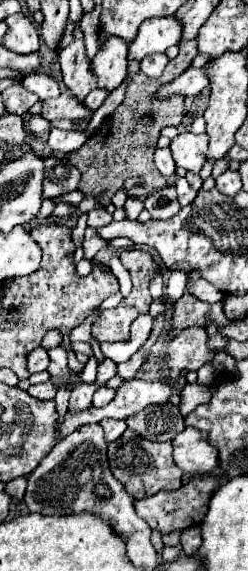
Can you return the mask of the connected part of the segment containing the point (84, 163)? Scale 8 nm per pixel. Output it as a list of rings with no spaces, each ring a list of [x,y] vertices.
[[[190,39],[186,43],[180,43],[180,55],[172,59],[162,77],[150,79],[142,73],[126,77],[126,95],[124,101],[116,107],[116,111],[104,119],[100,129],[86,139],[86,143],[74,151],[66,153],[65,158],[78,167],[82,173],[82,179],[78,183],[78,191],[84,193],[84,197],[98,197],[102,207],[108,207],[112,203],[112,197],[124,187],[126,179],[130,177],[144,177],[146,183],[142,187],[132,187],[128,191],[128,197],[144,197],[150,195],[162,187],[168,185],[168,179],[160,175],[156,165],[152,163],[152,155],[160,137],[160,131],[168,125],[180,125],[184,117],[184,97],[182,95],[170,95],[170,99],[156,99],[154,101],[154,91],[158,87],[174,81],[182,71],[186,71],[192,63],[192,59],[198,55],[198,41]]]

